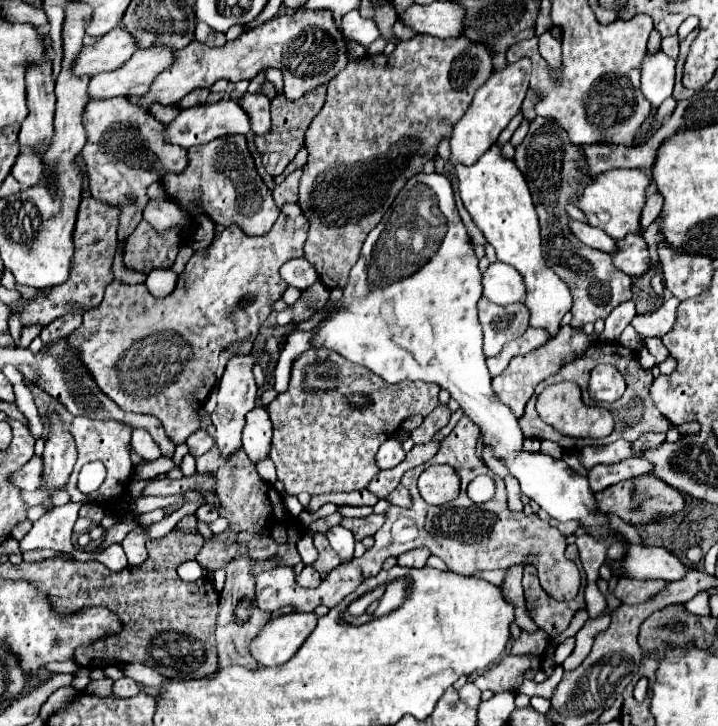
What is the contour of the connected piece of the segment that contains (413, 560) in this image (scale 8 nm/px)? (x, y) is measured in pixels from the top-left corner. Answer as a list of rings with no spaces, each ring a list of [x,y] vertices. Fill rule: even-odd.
[[[426,547],[412,549],[412,551],[406,551],[398,557],[398,565],[402,565],[402,567],[424,567],[428,557],[430,557],[430,551]]]

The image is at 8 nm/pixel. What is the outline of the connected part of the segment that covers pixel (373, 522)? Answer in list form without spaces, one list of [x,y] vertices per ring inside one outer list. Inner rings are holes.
[[[372,513],[370,517],[364,517],[364,519],[342,519],[340,525],[350,529],[354,533],[356,541],[362,541],[368,535],[374,535],[384,525],[384,515]]]

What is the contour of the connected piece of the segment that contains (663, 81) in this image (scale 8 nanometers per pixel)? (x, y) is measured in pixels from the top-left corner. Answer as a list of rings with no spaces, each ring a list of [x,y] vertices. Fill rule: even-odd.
[[[658,51],[654,55],[644,57],[642,61],[642,93],[652,103],[652,107],[660,107],[664,99],[672,95],[674,89],[674,71],[676,59]]]

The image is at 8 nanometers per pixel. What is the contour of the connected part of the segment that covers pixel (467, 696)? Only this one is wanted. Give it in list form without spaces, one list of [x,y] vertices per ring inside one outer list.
[[[464,683],[460,689],[458,689],[458,695],[460,699],[466,703],[466,705],[474,705],[478,707],[480,705],[480,689],[474,685],[474,683]]]

